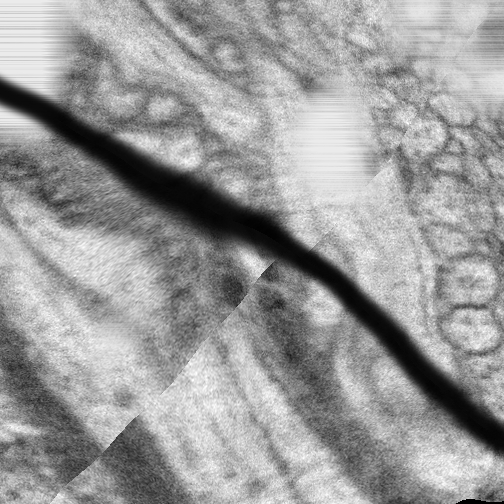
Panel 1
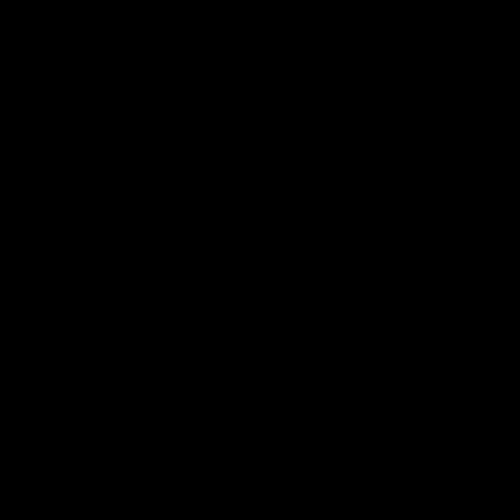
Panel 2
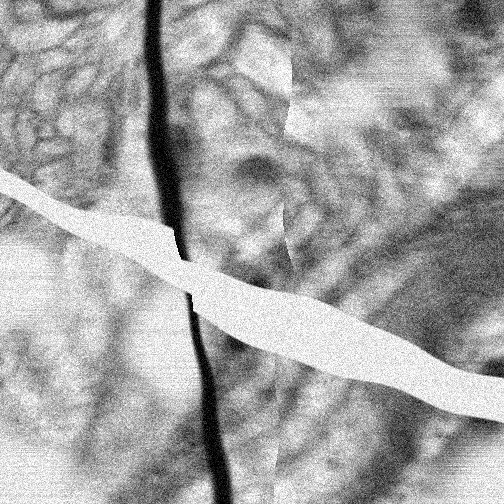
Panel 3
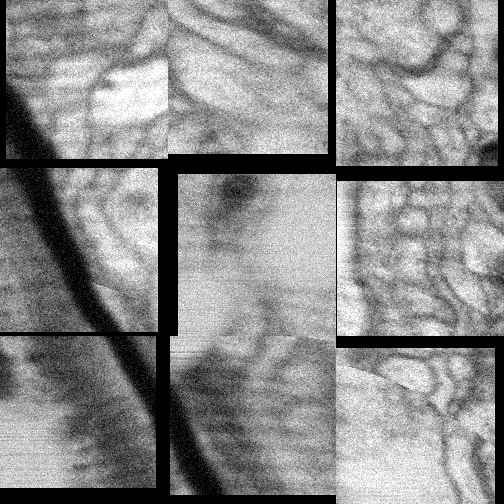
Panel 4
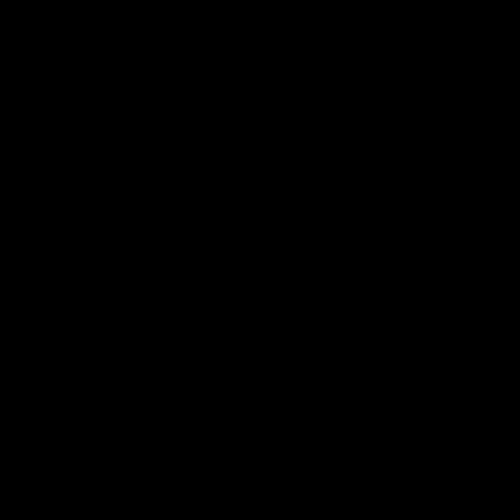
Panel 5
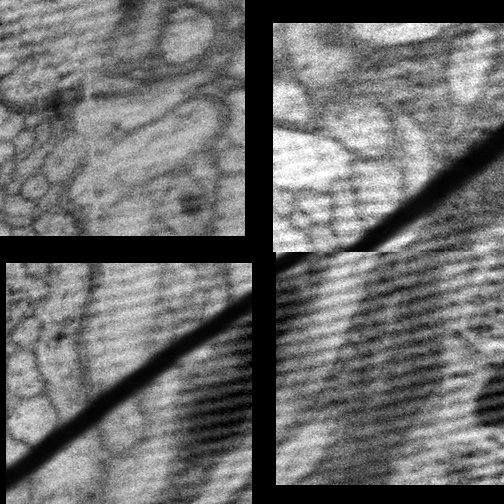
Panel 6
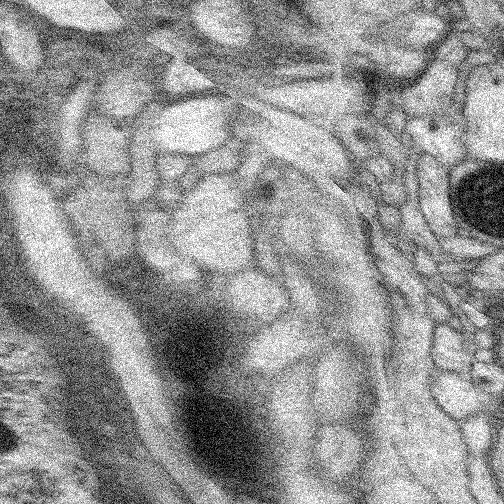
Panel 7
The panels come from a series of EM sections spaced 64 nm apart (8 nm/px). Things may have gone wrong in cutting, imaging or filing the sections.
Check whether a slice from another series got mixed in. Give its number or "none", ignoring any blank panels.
none

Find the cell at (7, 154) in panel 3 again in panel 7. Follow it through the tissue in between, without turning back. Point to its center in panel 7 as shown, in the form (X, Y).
(461, 247)

